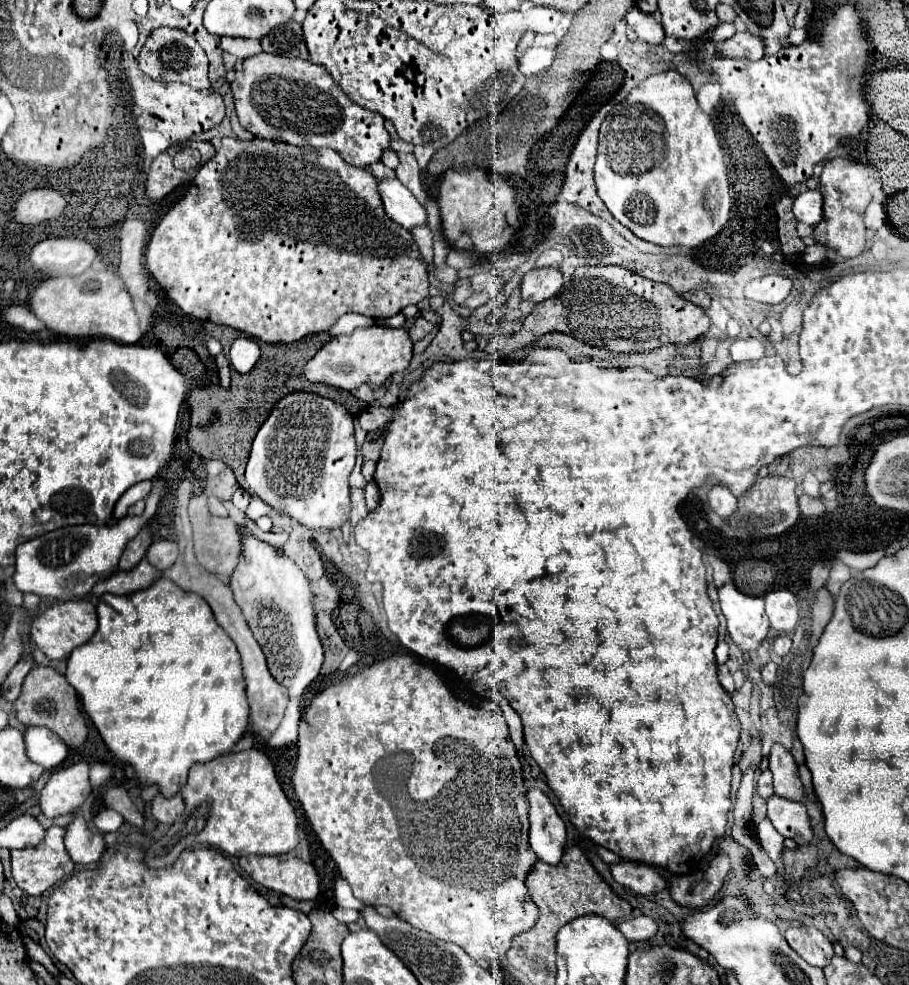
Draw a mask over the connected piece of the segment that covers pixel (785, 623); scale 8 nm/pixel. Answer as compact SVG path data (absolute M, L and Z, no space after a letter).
M778 589L778 591L772 591L766 595L766 615L770 617L770 625L782 633L788 633L796 627L798 623L798 603L796 603L796 597L788 591L788 589Z

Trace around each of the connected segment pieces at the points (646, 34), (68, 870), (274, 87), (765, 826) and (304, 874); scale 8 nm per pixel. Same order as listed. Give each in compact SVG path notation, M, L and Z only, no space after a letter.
M632 7L632 9L628 11L626 23L636 31L636 35L638 35L642 41L646 41L646 43L650 43L650 45L662 45L662 41L664 41L664 37L666 37L662 25L656 23L656 21L652 19L652 15L646 15L646 13L638 11L638 7Z
M52 825L50 829L46 829L44 841L38 843L36 847L30 847L30 849L26 847L26 849L12 851L12 875L14 875L16 885L24 893L42 895L54 883L58 883L58 881L62 881L62 879L66 879L66 877L70 877L74 873L74 863L72 863L72 859L68 857L66 849L64 849L62 837L64 837L64 827Z
M258 53L242 61L230 87L240 125L254 137L298 147L330 147L354 167L368 167L380 161L382 153L390 149L390 133L384 127L386 119L358 107L334 83L326 67L312 61Z
M762 819L758 823L758 841L760 847L766 851L766 855L774 861L776 865L776 875L782 879L784 877L784 863L782 863L782 853L785 848L784 837L774 829L770 819Z
M292 853L258 857L246 855L240 857L240 867L260 885L288 895L292 899L314 899L318 895L320 879L314 867Z

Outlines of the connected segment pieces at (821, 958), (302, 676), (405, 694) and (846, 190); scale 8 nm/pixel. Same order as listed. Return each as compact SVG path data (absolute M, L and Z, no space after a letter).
M790 927L784 933L788 945L810 965L814 967L826 967L830 963L830 959L834 957L834 949L832 943L826 935L822 935L822 931L818 931L816 927Z
M242 535L242 559L230 575L232 593L246 617L250 631L262 647L272 677L284 685L292 699L300 697L304 689L320 673L324 661L324 647L318 635L318 613L314 607L314 589L304 571L286 555L268 543Z
M392 655L382 659L354 675L346 675L340 681L328 685L318 693L306 713L300 719L298 729L298 759L294 771L294 793L302 803L302 809L322 841L324 849L336 861L340 875L350 883L352 893L366 905L388 905L400 919L406 919L410 925L434 935L442 941L452 941L460 945L476 961L496 961L506 955L512 939L520 933L526 933L538 921L538 907L528 895L526 875L538 863L538 857L528 843L528 803L526 787L522 777L522 765L516 755L514 743L508 733L508 725L502 713L486 711L482 707L468 705L460 701L448 687L442 675L438 675L428 663L420 661L414 655Z
M830 159L824 163L820 175L820 193L824 197L824 217L814 227L814 239L824 247L834 249L840 257L858 257L864 251L866 243L866 227L864 227L864 211L872 199L870 185L878 181L878 171L868 165L854 163L850 159Z

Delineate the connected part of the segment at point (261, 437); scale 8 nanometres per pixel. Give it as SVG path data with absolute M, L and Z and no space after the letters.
M290 393L286 395L262 423L250 451L246 465L246 483L250 491L274 507L278 513L286 513L298 523L312 529L338 529L350 515L350 487L348 475L356 461L356 441L352 415L338 403L320 397L316 393Z

